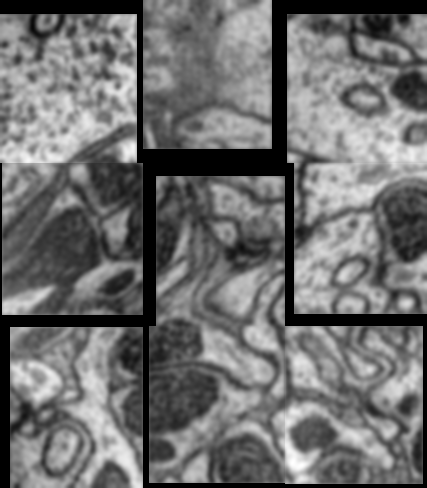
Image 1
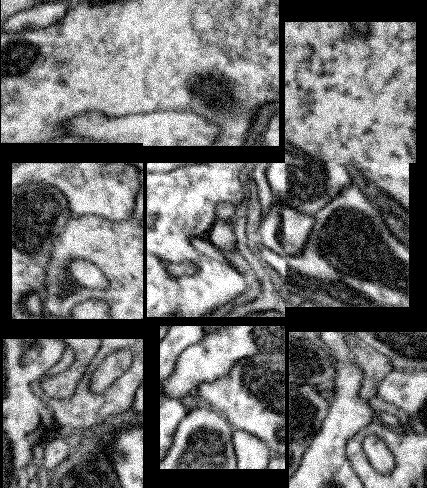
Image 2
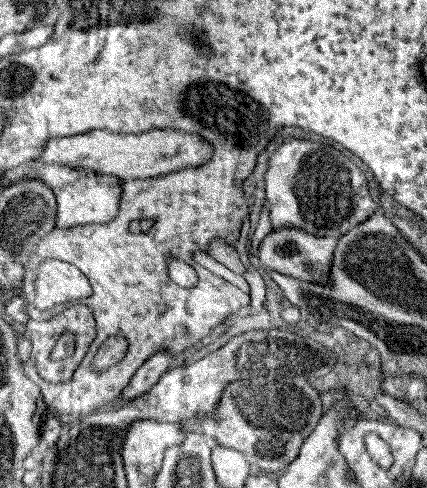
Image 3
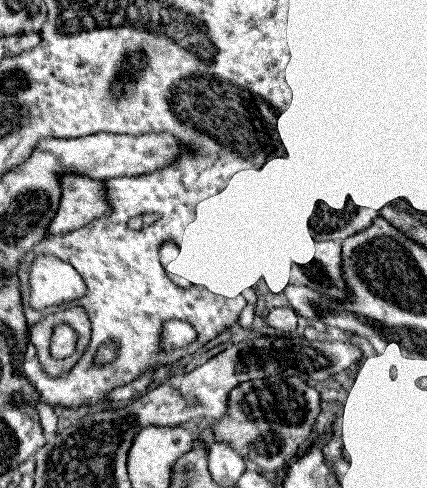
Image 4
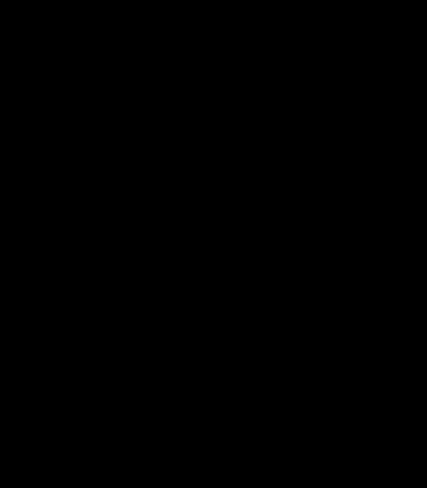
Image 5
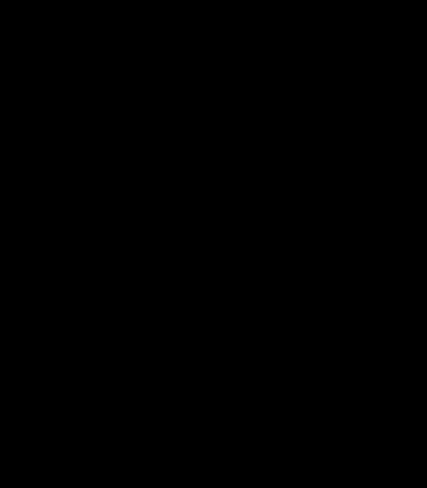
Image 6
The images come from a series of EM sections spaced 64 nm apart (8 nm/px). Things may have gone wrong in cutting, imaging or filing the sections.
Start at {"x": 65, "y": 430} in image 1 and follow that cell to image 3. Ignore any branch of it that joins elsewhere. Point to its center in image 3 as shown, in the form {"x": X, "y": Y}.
{"x": 376, "y": 448}

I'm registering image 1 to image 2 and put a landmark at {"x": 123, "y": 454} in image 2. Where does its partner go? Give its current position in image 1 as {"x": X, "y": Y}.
{"x": 301, "y": 437}

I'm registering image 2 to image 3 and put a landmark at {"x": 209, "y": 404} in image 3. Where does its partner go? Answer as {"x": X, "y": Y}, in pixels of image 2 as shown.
{"x": 226, "y": 385}

